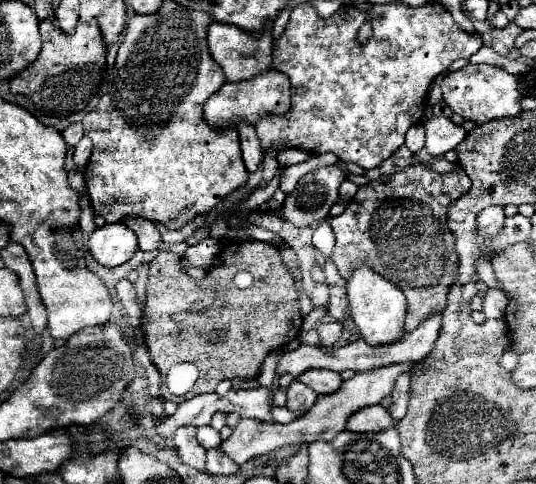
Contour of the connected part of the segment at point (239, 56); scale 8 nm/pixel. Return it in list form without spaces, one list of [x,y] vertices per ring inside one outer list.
[[[214,21],[208,29],[208,49],[212,53],[212,59],[222,67],[226,81],[242,81],[248,77],[254,77],[254,73],[262,73],[272,69],[272,25],[268,21],[268,25],[260,31],[260,35],[254,35],[252,31],[234,27],[234,25],[226,25],[226,23],[218,23]]]

